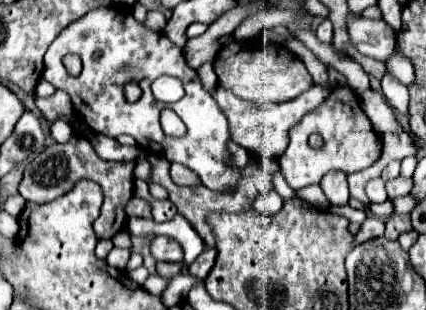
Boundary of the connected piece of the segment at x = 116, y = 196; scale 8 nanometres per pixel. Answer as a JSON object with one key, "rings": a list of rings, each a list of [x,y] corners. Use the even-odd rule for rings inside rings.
{"rings":[[[73,135],[69,139],[69,143],[65,143],[65,145],[55,143],[53,147],[47,147],[43,153],[39,153],[35,157],[33,163],[29,163],[25,167],[23,181],[19,183],[19,193],[25,197],[25,201],[49,203],[55,197],[67,193],[73,187],[73,183],[77,183],[79,179],[85,177],[85,179],[99,183],[99,187],[103,189],[103,195],[105,195],[101,215],[93,224],[96,236],[99,239],[111,239],[115,233],[119,233],[123,229],[125,205],[133,195],[133,167],[135,167],[135,163],[105,161],[95,153],[93,145],[85,137],[79,137],[79,135]]]}

